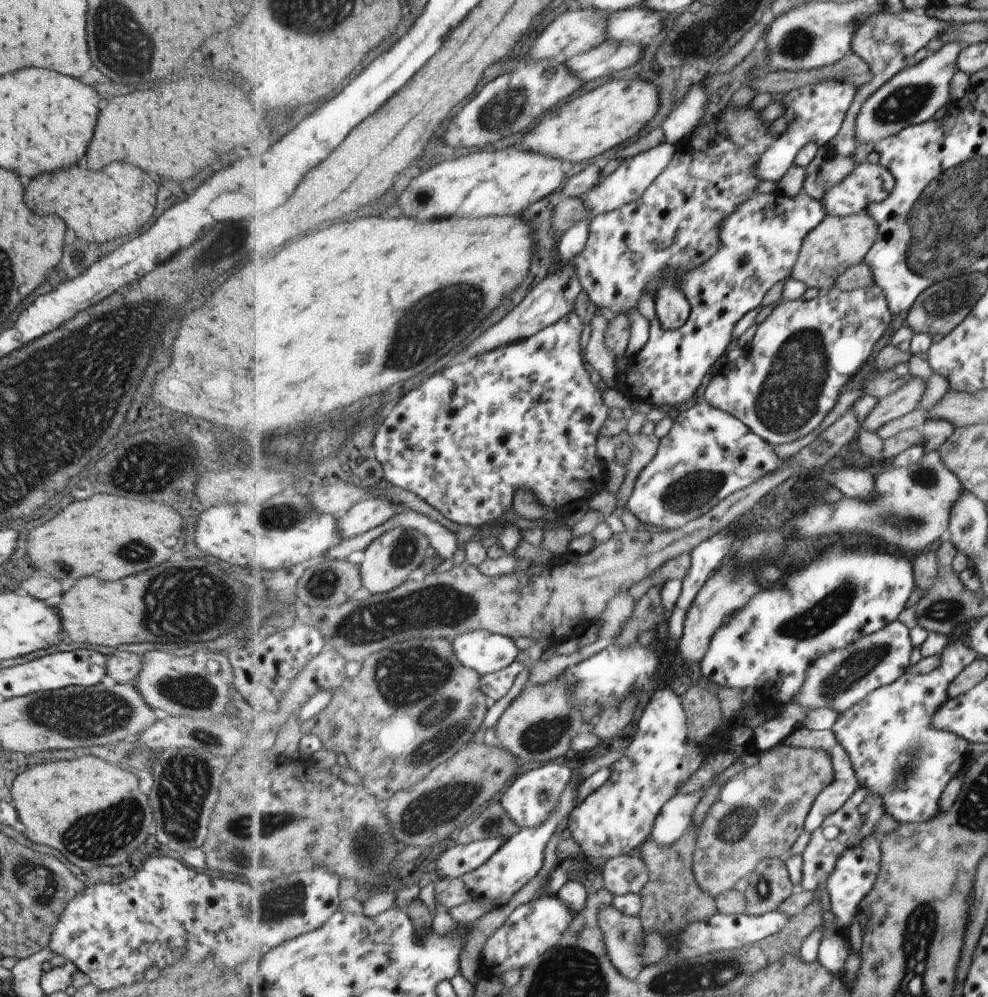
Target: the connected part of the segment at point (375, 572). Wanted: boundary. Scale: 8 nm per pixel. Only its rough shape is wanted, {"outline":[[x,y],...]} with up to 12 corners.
{"outline":[[385,531],[364,550],[362,583],[373,595],[422,568],[430,538]]}

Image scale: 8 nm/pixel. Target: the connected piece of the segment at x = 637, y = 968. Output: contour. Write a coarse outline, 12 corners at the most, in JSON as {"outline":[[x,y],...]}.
{"outline":[[601,905],[610,959],[634,981],[645,968],[641,918]]}

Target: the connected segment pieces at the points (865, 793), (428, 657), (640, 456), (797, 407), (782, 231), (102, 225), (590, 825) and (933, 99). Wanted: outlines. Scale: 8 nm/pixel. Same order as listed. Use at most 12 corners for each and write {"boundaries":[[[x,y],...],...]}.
{"boundaries":[[[861,786],[812,834],[803,890],[825,888],[839,860],[887,814]],[[448,638],[369,654],[299,727],[377,800],[474,740],[491,700]],[[654,433],[630,438],[628,473],[617,498],[631,498],[638,474],[658,453]],[[883,288],[782,299],[704,401],[806,438],[893,320]],[[804,193],[756,194],[723,222],[710,262],[674,275],[692,307],[632,362],[649,404],[679,410],[734,327],[792,277],[827,216]],[[127,164],[67,168],[25,186],[55,214],[100,243],[139,230],[155,184]],[[664,685],[609,780],[569,816],[581,852],[631,855],[702,768]],[[943,43],[862,107],[858,143],[929,121],[949,104],[961,46]]]}

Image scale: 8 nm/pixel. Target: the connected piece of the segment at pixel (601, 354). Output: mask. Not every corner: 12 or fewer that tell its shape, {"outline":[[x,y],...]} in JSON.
{"outline":[[591,317],[583,357],[611,389],[618,371],[605,346],[608,322]]}

